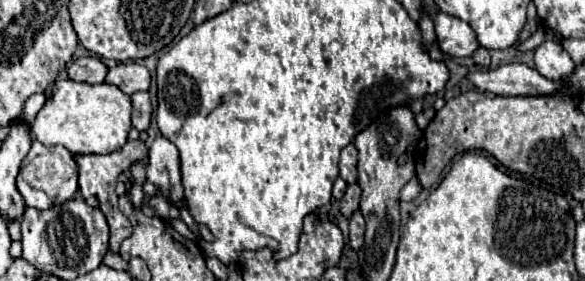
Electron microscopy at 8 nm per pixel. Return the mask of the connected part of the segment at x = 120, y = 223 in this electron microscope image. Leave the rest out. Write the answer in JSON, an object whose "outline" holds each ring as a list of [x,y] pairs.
{"outline":[[[141,139],[137,141],[127,141],[127,145],[115,153],[109,153],[109,155],[75,155],[75,161],[79,165],[79,191],[81,195],[95,195],[99,199],[99,209],[103,211],[103,215],[107,217],[107,223],[109,223],[109,229],[111,229],[111,241],[109,241],[109,249],[113,253],[119,251],[119,245],[121,241],[125,241],[131,233],[133,233],[133,225],[131,221],[121,213],[119,209],[119,199],[117,199],[117,193],[115,193],[115,187],[117,187],[117,179],[121,173],[129,171],[133,167],[133,163],[137,161],[143,161],[147,157],[147,147]]]}

